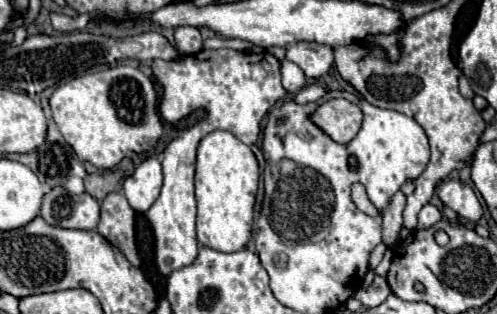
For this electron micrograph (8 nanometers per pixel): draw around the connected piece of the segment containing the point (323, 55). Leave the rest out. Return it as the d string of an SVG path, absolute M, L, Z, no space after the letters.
M296 42L286 46L284 58L298 64L308 78L320 78L334 64L334 50L318 42Z

